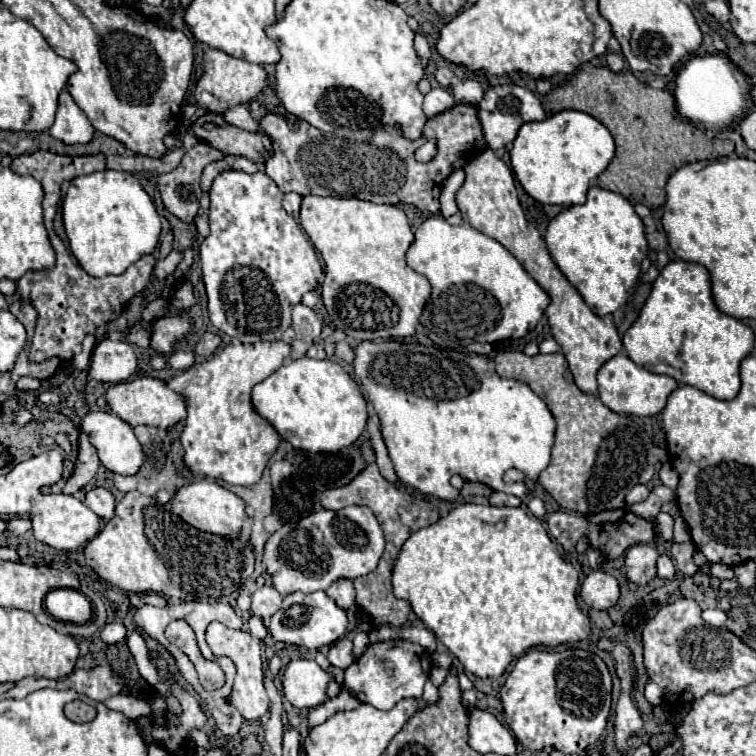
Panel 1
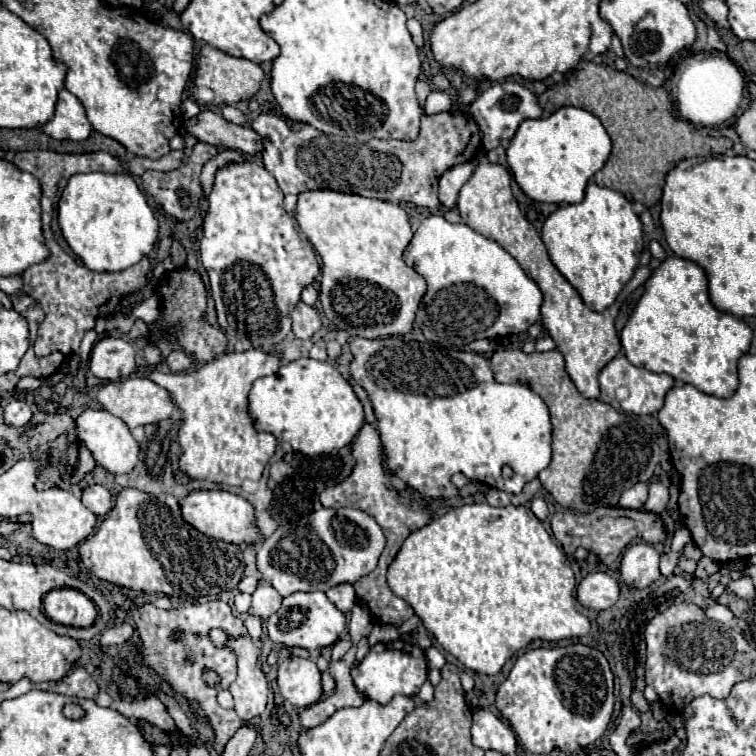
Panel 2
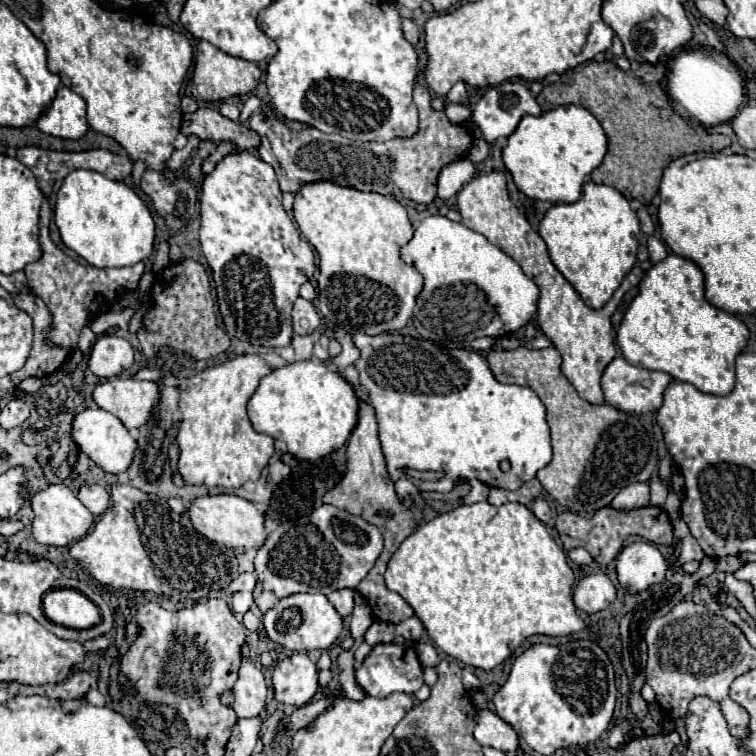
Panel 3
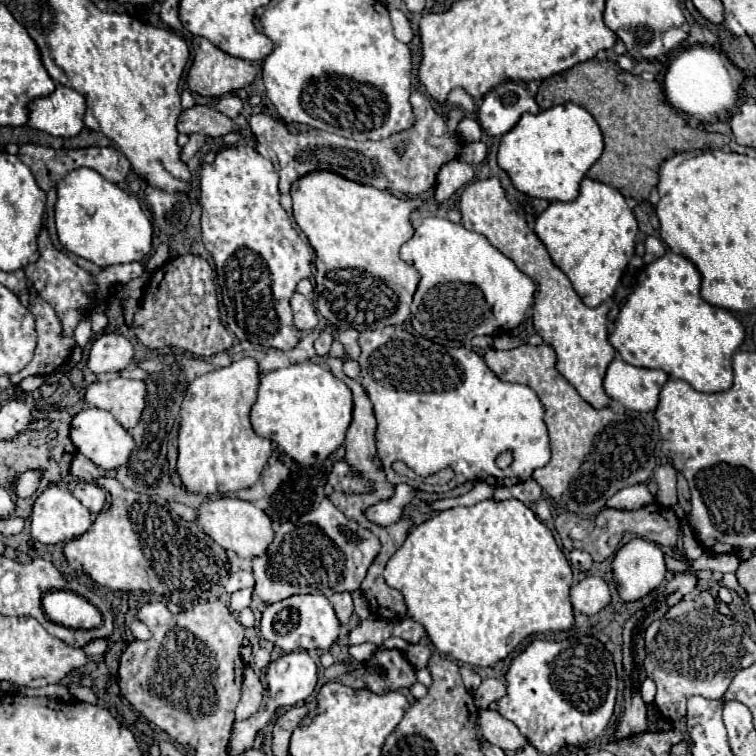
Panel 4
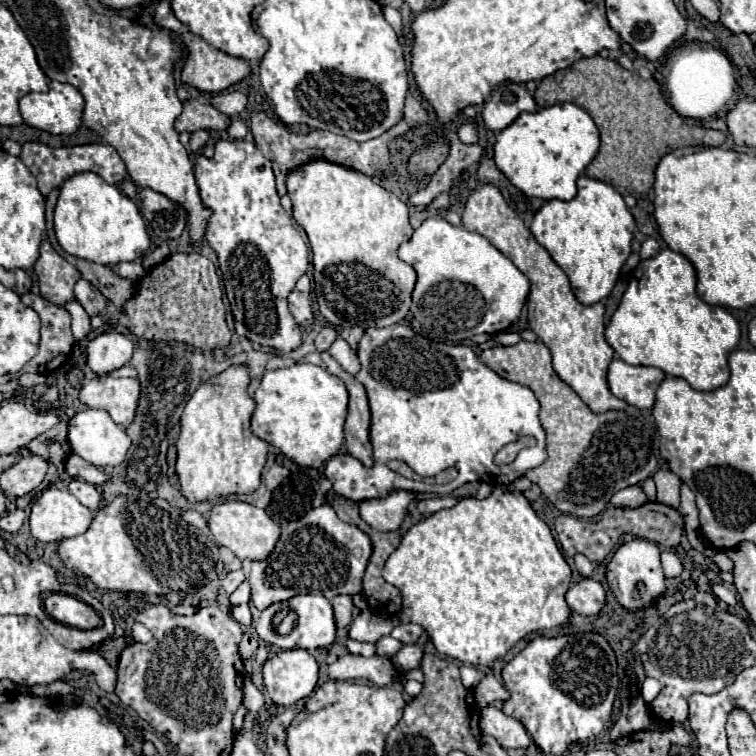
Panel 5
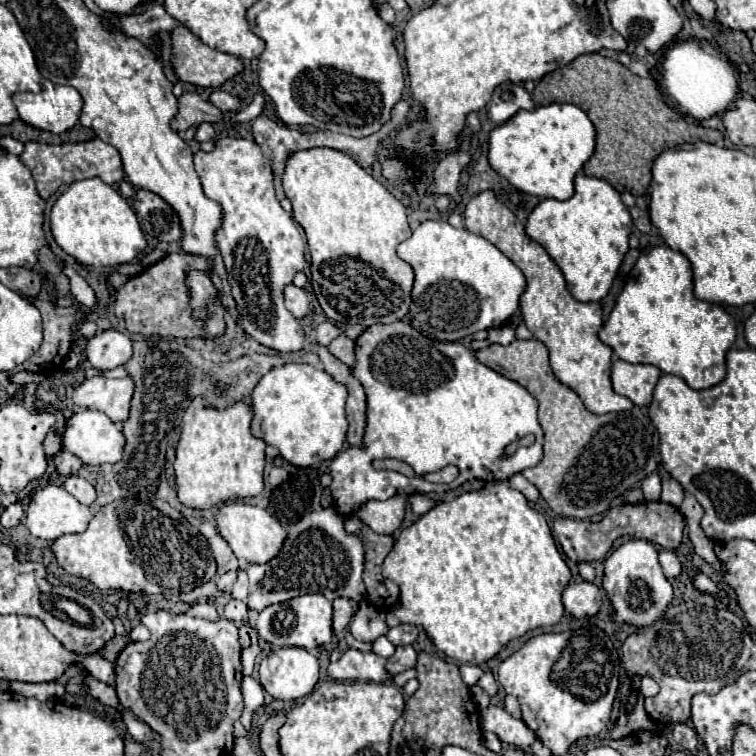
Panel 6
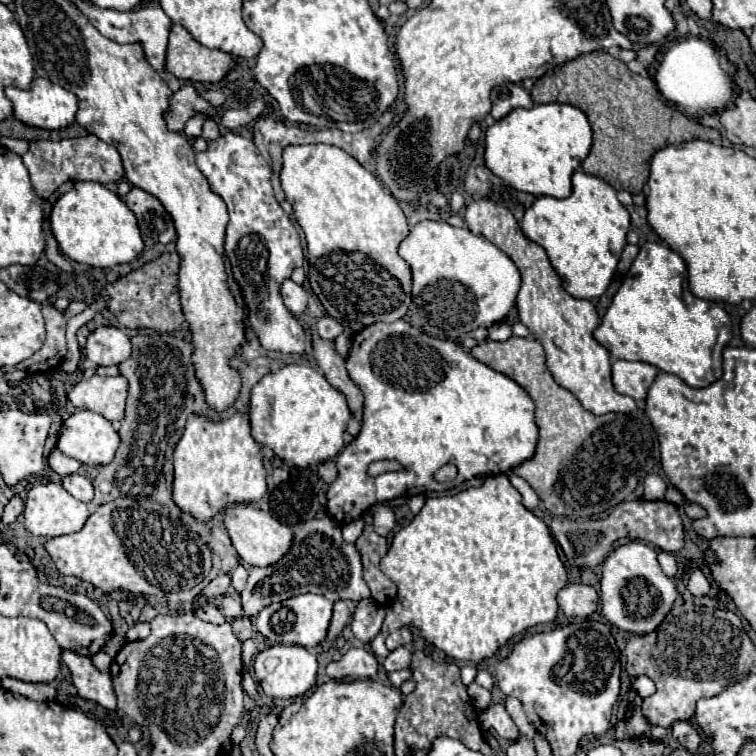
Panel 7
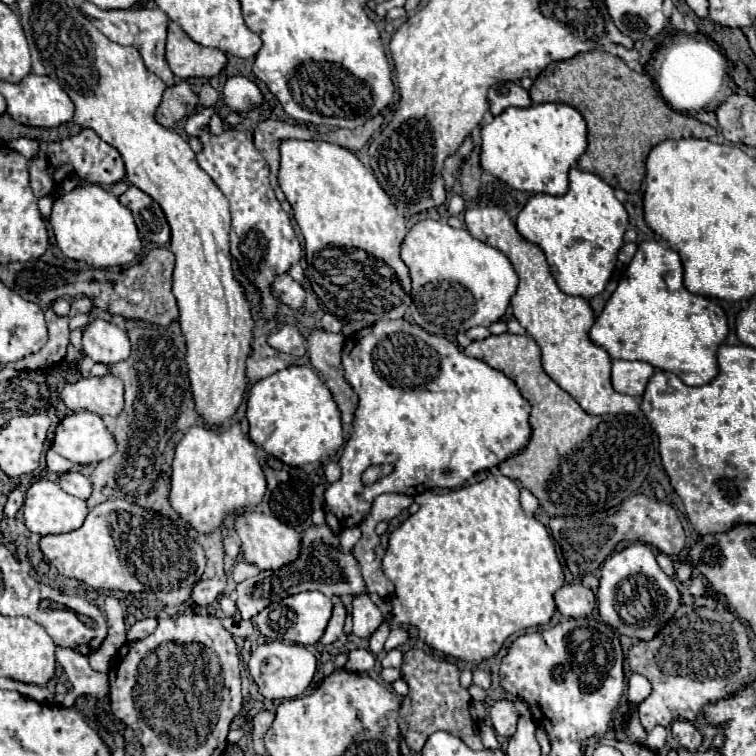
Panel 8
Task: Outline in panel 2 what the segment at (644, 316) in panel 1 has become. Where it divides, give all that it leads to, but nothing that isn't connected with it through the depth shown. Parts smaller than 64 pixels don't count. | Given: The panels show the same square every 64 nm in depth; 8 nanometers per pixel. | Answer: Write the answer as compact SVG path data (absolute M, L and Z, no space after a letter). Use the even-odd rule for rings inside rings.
M666 258L644 288L644 296L620 334L626 358L634 366L670 374L674 380L692 384L706 394L730 398L738 388L738 360L750 348L752 330L736 316L712 306L706 272L692 260Z

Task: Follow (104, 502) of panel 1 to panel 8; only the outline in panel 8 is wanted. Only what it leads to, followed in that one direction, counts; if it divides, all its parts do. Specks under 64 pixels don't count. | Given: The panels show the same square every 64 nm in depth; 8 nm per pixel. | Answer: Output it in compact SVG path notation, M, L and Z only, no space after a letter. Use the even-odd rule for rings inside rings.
M66 472L60 476L60 488L76 498L88 500L92 494L92 482L82 472Z

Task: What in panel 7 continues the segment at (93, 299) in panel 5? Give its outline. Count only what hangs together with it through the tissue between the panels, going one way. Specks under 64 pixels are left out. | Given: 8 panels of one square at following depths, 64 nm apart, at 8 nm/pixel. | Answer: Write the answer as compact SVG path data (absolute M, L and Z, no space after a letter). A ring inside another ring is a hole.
M44 221L44 232L46 234L46 256L49 261L56 264L60 270L68 272L74 276L74 270L72 270L72 264L58 252L58 246L56 246L56 240L52 234L52 228L49 221Z

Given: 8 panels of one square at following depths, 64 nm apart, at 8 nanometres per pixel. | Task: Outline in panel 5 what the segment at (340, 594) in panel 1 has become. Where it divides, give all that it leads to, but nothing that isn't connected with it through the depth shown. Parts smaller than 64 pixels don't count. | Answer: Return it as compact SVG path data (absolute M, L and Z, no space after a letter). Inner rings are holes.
M342 594L342 596L334 596L332 598L332 606L334 606L334 618L336 618L336 626L338 628L346 628L352 622L352 598Z

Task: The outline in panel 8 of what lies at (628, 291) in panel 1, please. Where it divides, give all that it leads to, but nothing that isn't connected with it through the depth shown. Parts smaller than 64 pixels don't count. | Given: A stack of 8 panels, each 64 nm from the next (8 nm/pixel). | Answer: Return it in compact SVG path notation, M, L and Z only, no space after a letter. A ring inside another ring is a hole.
M572 168L570 190L564 196L532 196L516 218L516 228L528 242L544 250L560 290L588 300L600 294L612 276L618 250L624 244L628 214L600 176Z

